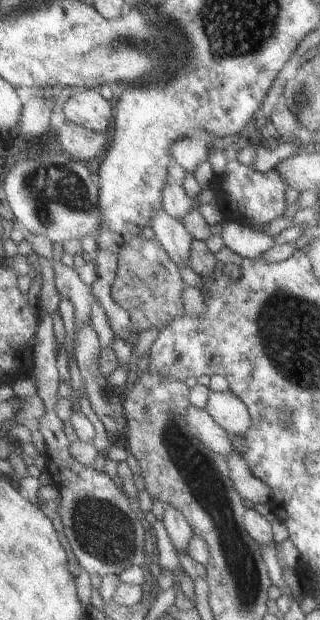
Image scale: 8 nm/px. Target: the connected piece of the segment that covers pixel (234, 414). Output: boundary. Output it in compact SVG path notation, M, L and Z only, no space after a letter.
M233 391L209 392L206 409L223 428L235 435L245 435L253 426L254 418L247 403Z

